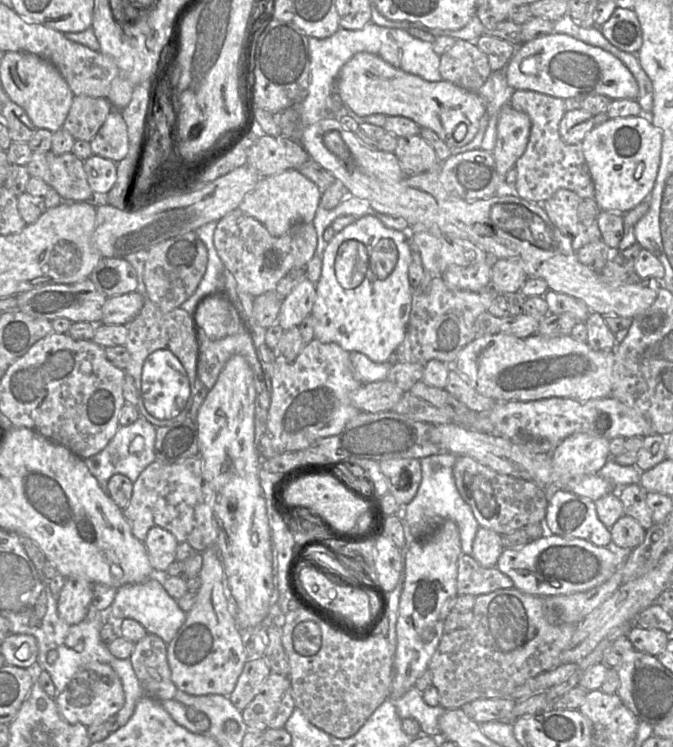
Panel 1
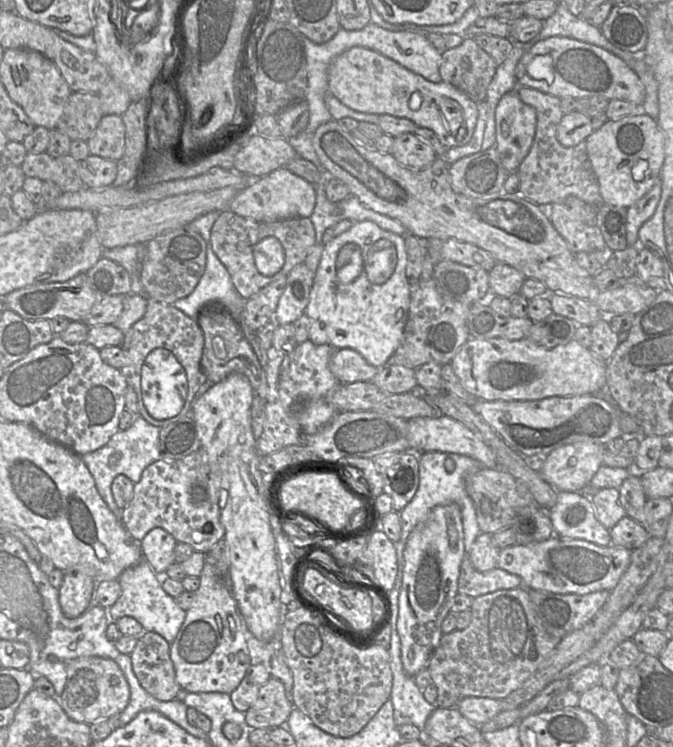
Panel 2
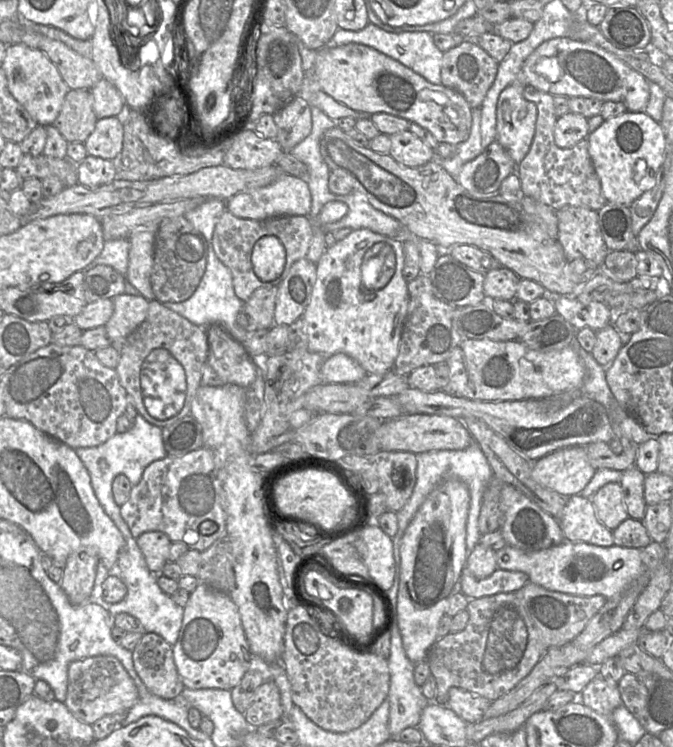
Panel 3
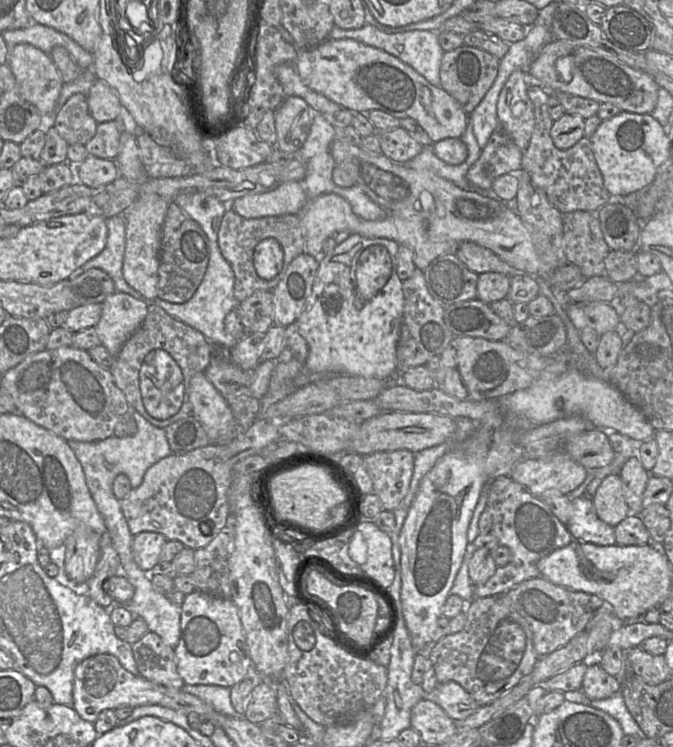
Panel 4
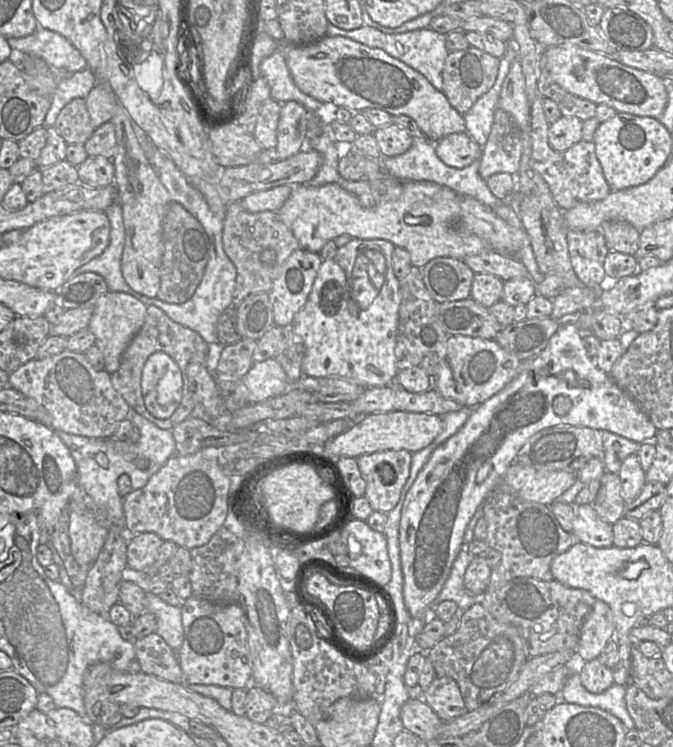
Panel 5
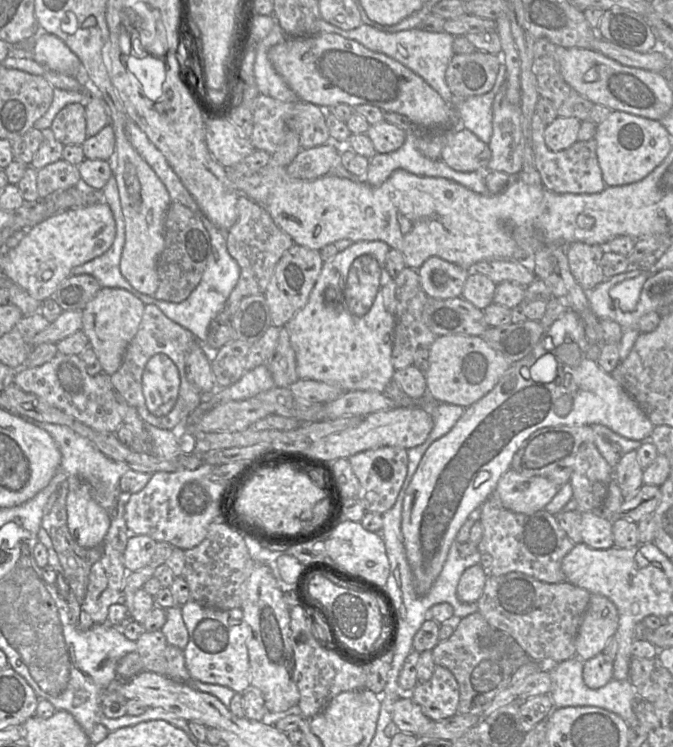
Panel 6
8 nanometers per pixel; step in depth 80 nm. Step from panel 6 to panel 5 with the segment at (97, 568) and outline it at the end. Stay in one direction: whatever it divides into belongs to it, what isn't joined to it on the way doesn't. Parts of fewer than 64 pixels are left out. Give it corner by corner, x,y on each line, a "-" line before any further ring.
110,526
106,541
89,569
80,594
80,601
91,611
108,617
110,608
119,602
119,588
123,581
123,571
127,567
127,545
133,537
126,526
125,529
121,529
121,526

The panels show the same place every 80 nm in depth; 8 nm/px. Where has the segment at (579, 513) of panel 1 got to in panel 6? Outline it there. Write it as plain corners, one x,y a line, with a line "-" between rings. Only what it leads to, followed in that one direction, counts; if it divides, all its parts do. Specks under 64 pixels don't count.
599,512
582,513
582,542
594,549
608,549
613,547
612,523
613,520
605,518

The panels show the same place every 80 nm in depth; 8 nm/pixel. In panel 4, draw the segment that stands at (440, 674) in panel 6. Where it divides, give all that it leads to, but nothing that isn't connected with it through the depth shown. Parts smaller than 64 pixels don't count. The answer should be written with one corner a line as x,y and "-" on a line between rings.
455,681
438,684
432,694
433,701
454,721
462,721
481,706

